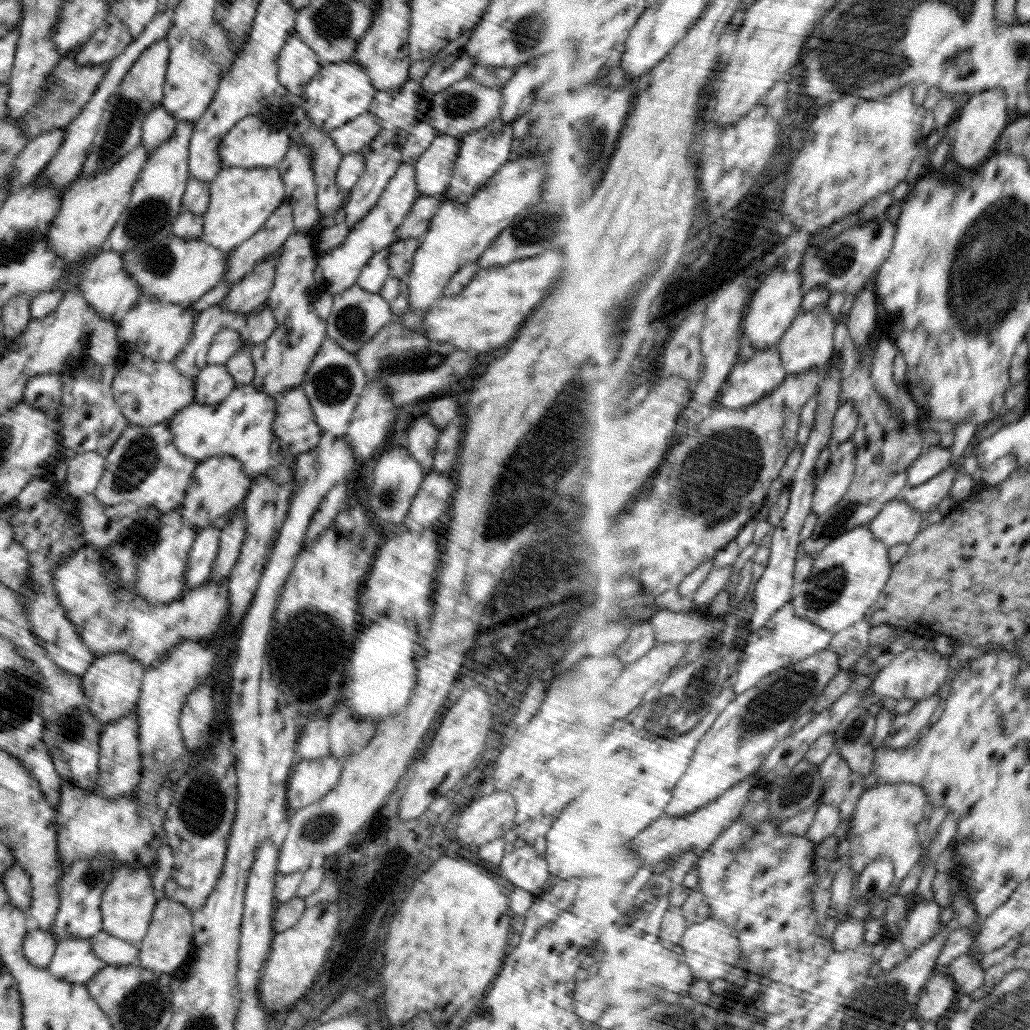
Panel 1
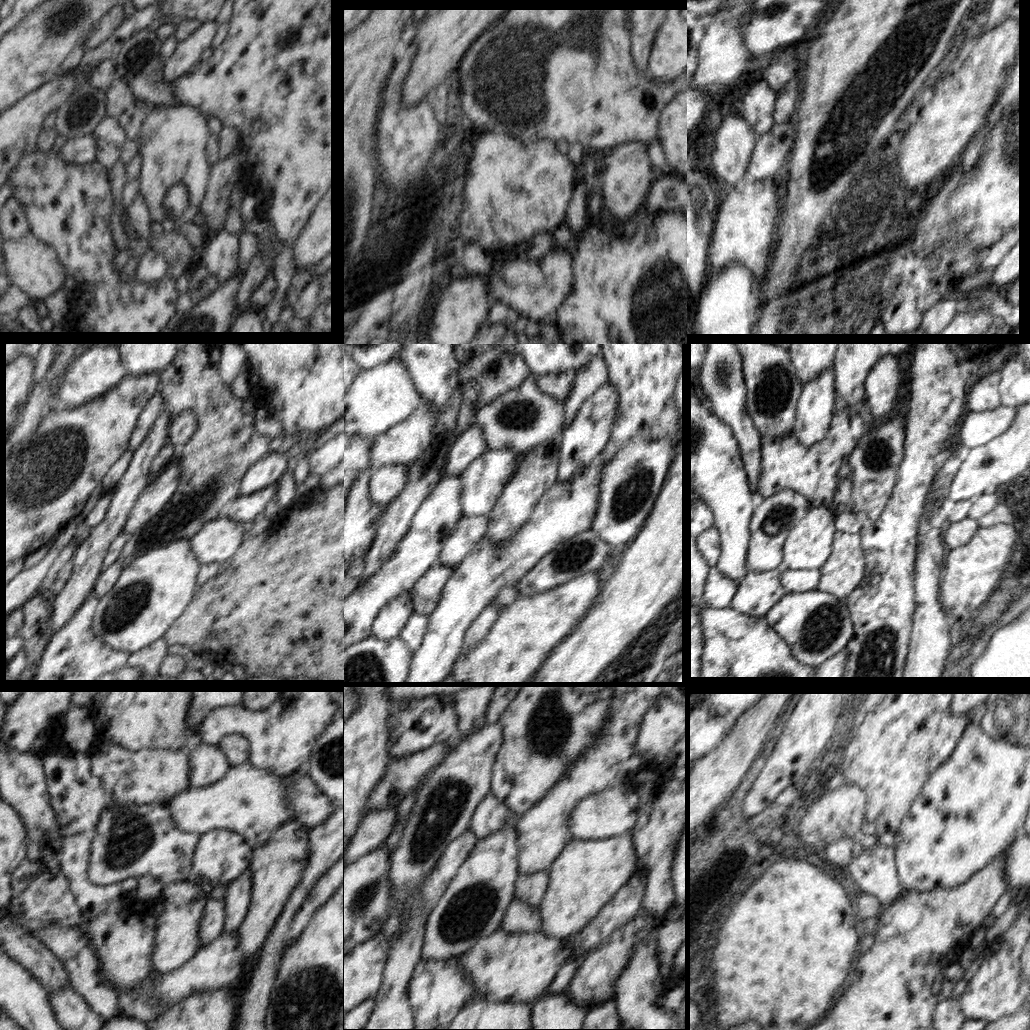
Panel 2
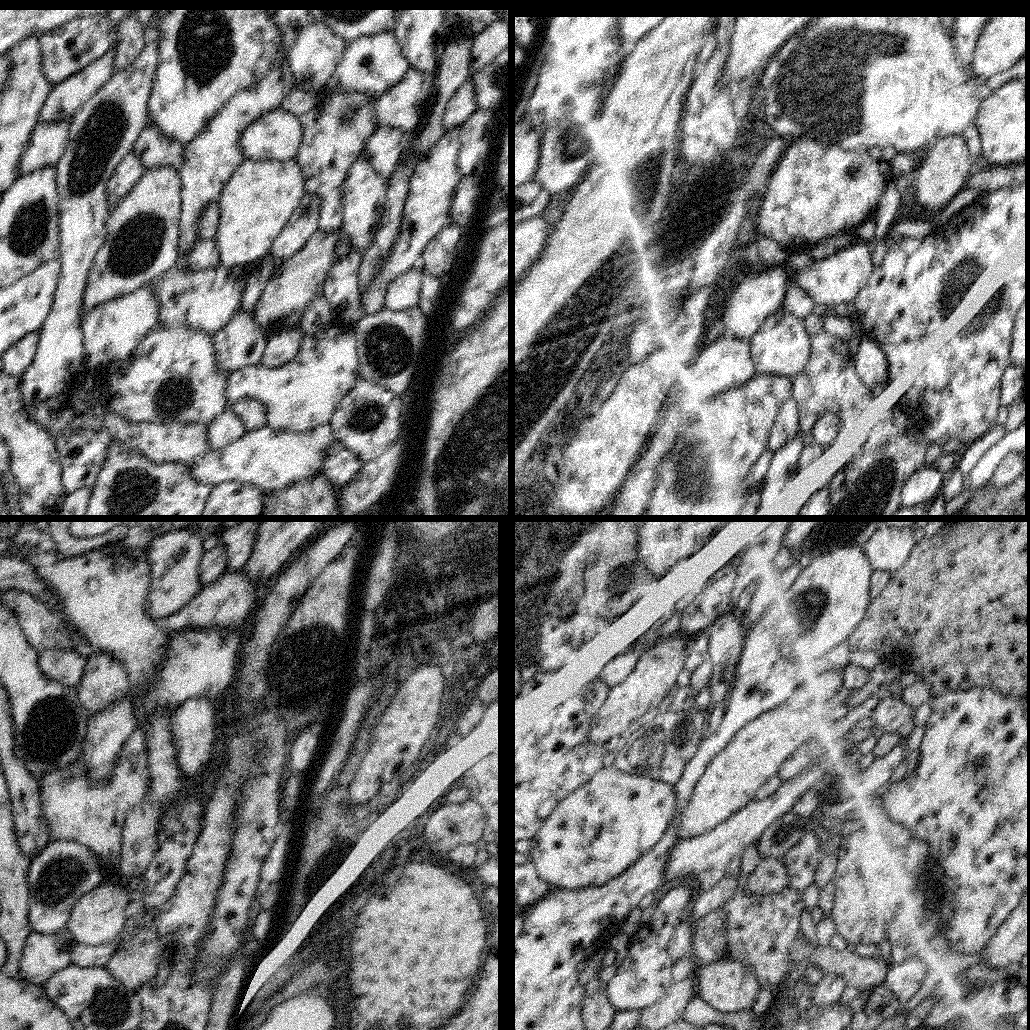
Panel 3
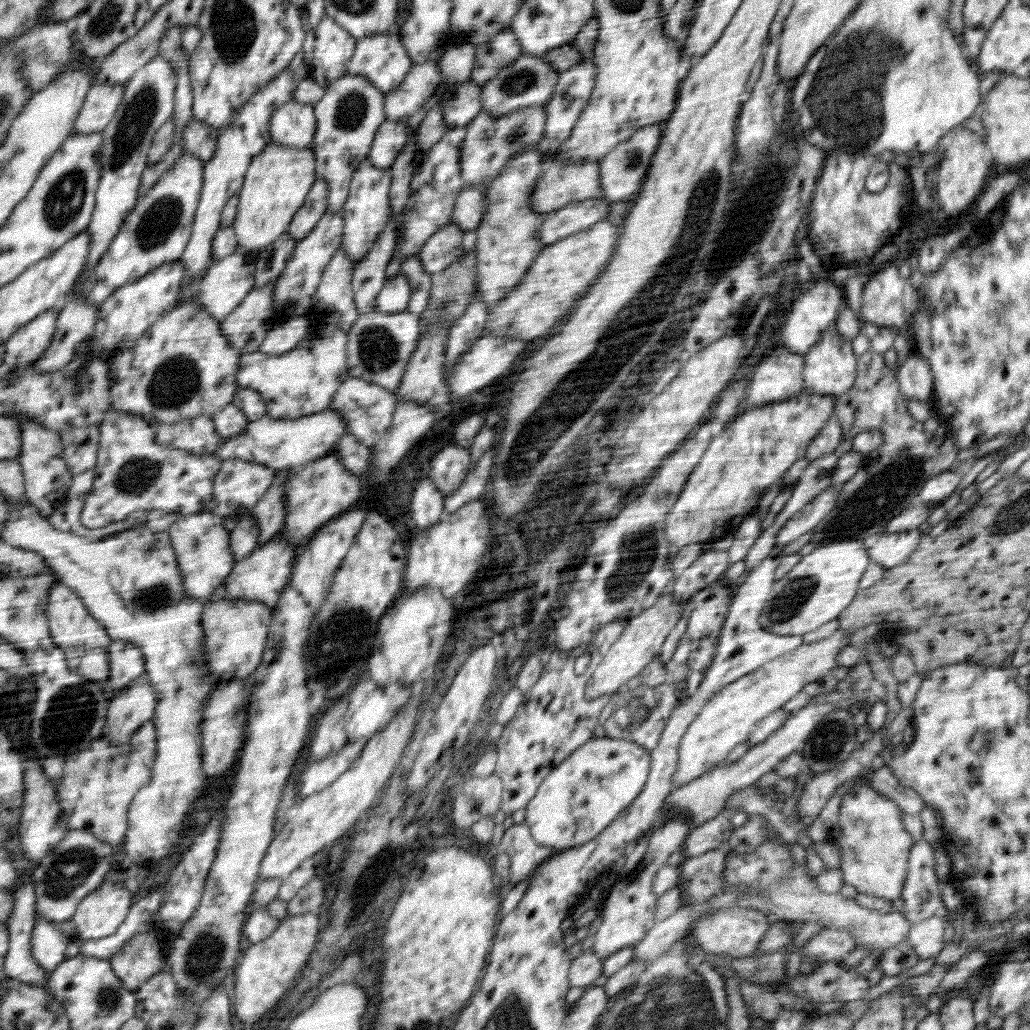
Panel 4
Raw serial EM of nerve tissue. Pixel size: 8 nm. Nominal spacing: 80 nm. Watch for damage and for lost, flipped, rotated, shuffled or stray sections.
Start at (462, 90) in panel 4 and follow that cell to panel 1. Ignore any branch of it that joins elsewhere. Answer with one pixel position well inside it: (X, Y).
(425, 133)

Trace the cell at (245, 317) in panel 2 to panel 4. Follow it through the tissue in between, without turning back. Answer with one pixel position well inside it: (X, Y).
(957, 1015)

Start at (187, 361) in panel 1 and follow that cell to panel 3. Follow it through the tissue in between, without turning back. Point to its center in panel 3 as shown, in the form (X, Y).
(240, 344)

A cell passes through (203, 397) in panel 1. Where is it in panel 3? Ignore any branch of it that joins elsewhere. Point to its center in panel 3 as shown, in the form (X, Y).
(227, 429)

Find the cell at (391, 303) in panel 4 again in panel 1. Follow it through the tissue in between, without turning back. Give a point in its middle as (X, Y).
(373, 276)

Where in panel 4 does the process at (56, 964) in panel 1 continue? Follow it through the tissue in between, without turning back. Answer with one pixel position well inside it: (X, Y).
(53, 944)

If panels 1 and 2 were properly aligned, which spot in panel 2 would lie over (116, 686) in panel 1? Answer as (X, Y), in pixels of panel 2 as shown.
(813, 355)

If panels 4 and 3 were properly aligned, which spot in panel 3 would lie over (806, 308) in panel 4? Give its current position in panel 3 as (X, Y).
(756, 292)

